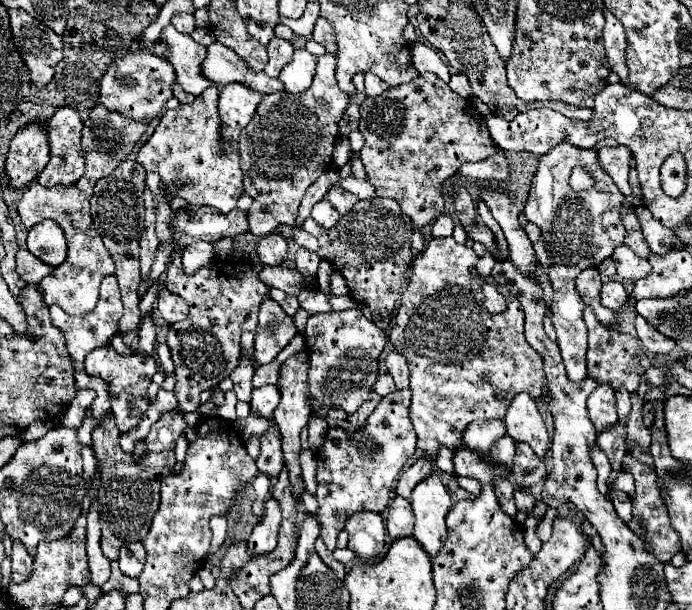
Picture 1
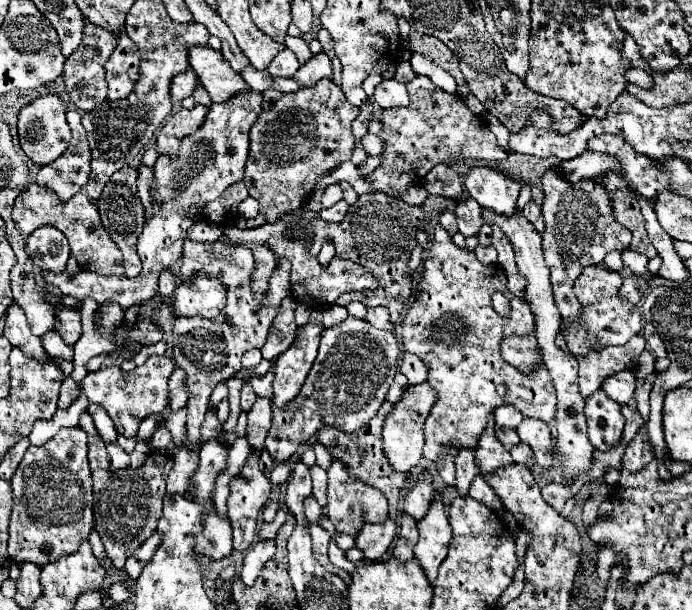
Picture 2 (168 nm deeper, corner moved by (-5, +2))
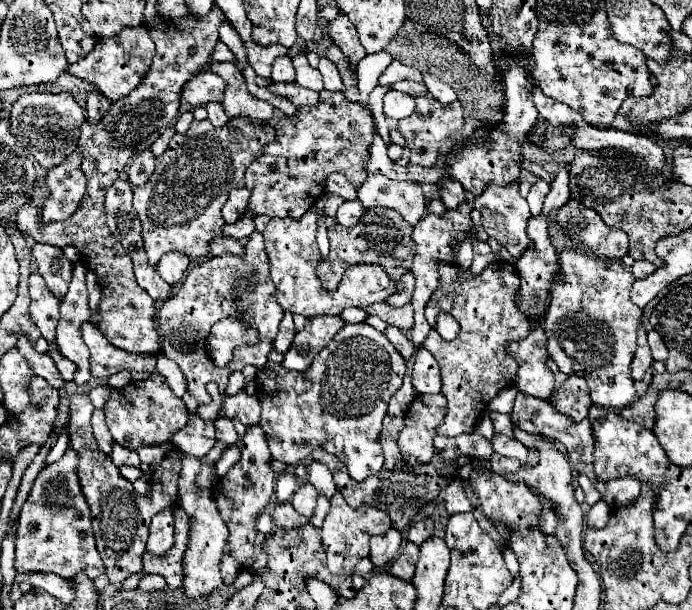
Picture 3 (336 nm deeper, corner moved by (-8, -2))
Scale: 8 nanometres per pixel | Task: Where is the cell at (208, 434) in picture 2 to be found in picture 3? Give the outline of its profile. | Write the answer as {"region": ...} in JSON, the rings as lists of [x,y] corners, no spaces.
{"region":[[[240,391],[240,393],[224,399],[220,417],[228,417],[228,419],[238,417],[244,425],[256,425],[256,423],[260,423],[260,411],[262,409],[260,409],[258,397],[252,397],[252,395],[246,395],[244,391]]]}

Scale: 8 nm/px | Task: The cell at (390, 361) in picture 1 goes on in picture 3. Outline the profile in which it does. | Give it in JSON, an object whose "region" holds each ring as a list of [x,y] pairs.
{"region":[[[426,349],[416,351],[414,365],[410,365],[410,377],[418,393],[440,393],[442,389],[438,363]]]}

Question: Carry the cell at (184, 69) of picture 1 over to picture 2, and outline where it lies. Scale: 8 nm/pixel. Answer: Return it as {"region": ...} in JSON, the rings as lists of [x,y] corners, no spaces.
{"region":[[[191,47],[189,63],[213,103],[225,103],[237,93],[249,91],[249,85],[241,79],[241,75],[235,73],[225,57],[211,47]]]}

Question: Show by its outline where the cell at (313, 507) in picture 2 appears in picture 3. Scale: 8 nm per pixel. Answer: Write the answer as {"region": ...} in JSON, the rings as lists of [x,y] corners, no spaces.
{"region":[[[304,481],[296,489],[296,493],[292,497],[292,505],[300,515],[310,519],[314,515],[314,507],[316,507],[316,487],[312,487],[308,481]]]}

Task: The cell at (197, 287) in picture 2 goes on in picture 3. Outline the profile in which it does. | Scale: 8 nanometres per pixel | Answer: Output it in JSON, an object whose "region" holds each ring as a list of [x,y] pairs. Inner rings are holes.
{"region":[[[254,231],[246,245],[244,257],[236,257],[236,255],[210,257],[208,261],[192,267],[184,283],[178,287],[176,295],[168,297],[162,303],[162,307],[158,309],[162,353],[180,365],[188,381],[188,393],[198,403],[210,403],[212,397],[206,391],[206,385],[210,381],[218,383],[220,393],[224,393],[230,373],[242,371],[246,365],[256,365],[256,367],[266,365],[266,355],[272,349],[272,337],[276,337],[282,317],[284,317],[284,309],[276,301],[276,285],[270,279],[270,263],[264,251],[264,239],[260,231]],[[232,315],[240,315],[244,323],[252,323],[252,327],[260,331],[260,345],[244,347],[242,351],[236,351],[236,359],[232,359],[232,367],[228,367],[228,371],[216,371],[212,367],[212,361],[208,359],[208,353],[202,349],[206,347],[204,337],[208,335],[210,327],[216,321]]]}

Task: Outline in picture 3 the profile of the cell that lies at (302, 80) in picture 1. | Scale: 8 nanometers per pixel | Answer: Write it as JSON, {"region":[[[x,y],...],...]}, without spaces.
{"region":[[[322,57],[318,69],[320,69],[322,77],[324,77],[324,89],[328,89],[328,91],[344,91],[344,85],[340,81],[338,69],[336,69],[336,65],[330,59]]]}

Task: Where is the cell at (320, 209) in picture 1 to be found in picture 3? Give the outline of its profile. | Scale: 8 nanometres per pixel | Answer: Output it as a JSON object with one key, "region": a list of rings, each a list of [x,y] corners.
{"region":[[[354,199],[354,201],[344,201],[344,203],[340,205],[338,213],[336,213],[336,221],[338,221],[340,225],[344,225],[344,227],[352,227],[352,225],[356,225],[356,223],[360,221],[362,213],[364,213],[364,207],[362,207],[362,203],[360,203],[358,199]]]}

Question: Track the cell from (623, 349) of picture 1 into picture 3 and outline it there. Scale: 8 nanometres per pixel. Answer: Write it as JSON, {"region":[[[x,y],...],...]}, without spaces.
{"region":[[[570,375],[556,391],[556,409],[576,421],[582,421],[588,415],[590,405],[592,399],[584,375]]]}

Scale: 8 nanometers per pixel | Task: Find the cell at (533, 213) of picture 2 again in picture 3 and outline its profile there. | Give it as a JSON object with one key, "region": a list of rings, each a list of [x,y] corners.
{"region":[[[542,179],[532,185],[532,189],[530,189],[528,197],[526,197],[532,215],[540,215],[542,213],[542,203],[544,203],[544,197],[546,197],[548,189],[550,189],[550,185],[546,181],[542,181]]]}

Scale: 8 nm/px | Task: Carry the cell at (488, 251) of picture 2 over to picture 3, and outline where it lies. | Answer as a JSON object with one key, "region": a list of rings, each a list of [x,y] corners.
{"region":[[[464,203],[464,207],[460,207],[460,211],[446,211],[444,217],[438,215],[426,215],[420,219],[420,223],[414,227],[412,239],[416,243],[416,255],[414,255],[414,263],[412,263],[412,273],[416,277],[416,289],[414,289],[414,297],[412,297],[412,305],[414,305],[414,327],[412,327],[412,341],[414,345],[422,345],[422,341],[426,339],[430,325],[424,319],[424,307],[432,295],[432,291],[438,287],[438,271],[436,271],[436,263],[438,261],[454,261],[452,255],[452,245],[456,241],[462,241],[467,237],[473,238],[473,252],[480,255],[490,255],[492,249],[487,242],[478,241],[477,231],[470,219],[470,205]]]}

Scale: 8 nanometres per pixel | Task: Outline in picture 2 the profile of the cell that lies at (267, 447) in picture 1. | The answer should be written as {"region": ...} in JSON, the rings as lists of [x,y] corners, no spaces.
{"region":[[[347,317],[341,325],[329,327],[321,333],[319,355],[293,403],[285,409],[273,405],[273,423],[265,439],[265,449],[273,461],[287,461],[297,453],[301,443],[307,443],[313,435],[325,427],[337,427],[339,431],[353,433],[369,423],[379,411],[385,395],[393,383],[399,367],[399,345],[393,333],[375,329],[363,319]]]}

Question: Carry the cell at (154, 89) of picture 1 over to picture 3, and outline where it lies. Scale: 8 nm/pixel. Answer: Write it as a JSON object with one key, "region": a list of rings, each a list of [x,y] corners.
{"region":[[[202,71],[184,85],[182,97],[190,105],[206,105],[208,101],[222,101],[222,91],[224,81],[212,71]]]}

